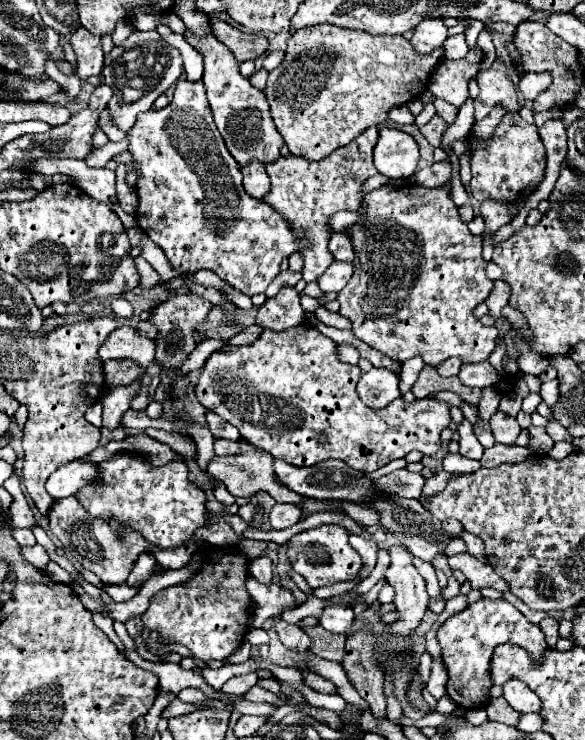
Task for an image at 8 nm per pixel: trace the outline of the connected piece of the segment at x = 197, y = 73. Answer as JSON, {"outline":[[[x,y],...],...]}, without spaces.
{"outline":[[[182,52],[182,58],[184,58],[184,66],[186,66],[186,78],[190,82],[198,82],[202,80],[202,74],[204,74],[204,60],[198,52]]]}

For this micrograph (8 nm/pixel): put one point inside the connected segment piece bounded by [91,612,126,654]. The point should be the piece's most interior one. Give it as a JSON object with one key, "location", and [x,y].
{"location":[105,624]}

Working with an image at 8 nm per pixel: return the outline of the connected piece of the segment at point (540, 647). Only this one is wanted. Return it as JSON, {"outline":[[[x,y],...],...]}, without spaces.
{"outline":[[[482,598],[476,604],[470,604],[460,614],[452,616],[446,624],[438,630],[438,642],[442,646],[442,660],[448,670],[448,694],[466,710],[472,708],[484,708],[490,702],[490,660],[492,652],[498,644],[512,642],[528,650],[534,663],[544,660],[544,634],[540,632],[538,624],[532,624],[522,612],[518,612],[512,604],[506,600],[490,600]]]}

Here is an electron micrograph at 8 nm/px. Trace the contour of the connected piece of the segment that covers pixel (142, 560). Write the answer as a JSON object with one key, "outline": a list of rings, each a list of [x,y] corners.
{"outline":[[[142,552],[142,554],[138,556],[132,572],[128,574],[128,580],[126,580],[126,582],[128,582],[130,586],[134,586],[134,584],[140,582],[140,580],[148,580],[148,576],[152,574],[152,566],[154,566],[154,564],[156,564],[156,558],[154,558],[154,556],[148,556],[148,552]]]}

